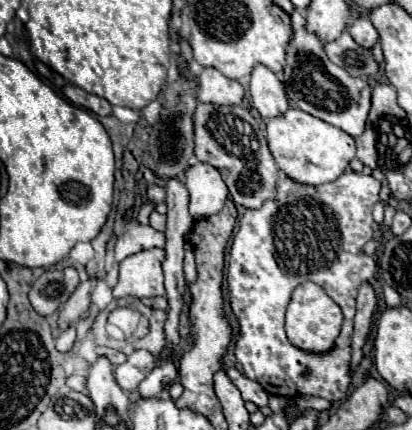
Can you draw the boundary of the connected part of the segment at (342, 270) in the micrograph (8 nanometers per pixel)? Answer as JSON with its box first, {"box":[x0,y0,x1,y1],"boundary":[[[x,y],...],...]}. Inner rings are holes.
{"box":[227,169,381,401],"boundary":[[[347,169],[337,181],[331,181],[331,183],[323,183],[323,185],[299,185],[297,181],[291,181],[291,177],[287,177],[285,173],[281,173],[279,177],[279,185],[277,185],[277,195],[273,201],[265,201],[259,209],[247,209],[243,213],[243,217],[239,219],[239,229],[233,237],[233,245],[231,245],[231,253],[229,253],[229,273],[227,273],[227,283],[229,283],[229,291],[231,291],[231,309],[233,313],[237,315],[237,321],[239,321],[239,339],[235,343],[235,357],[237,361],[243,365],[243,373],[261,383],[265,387],[267,393],[271,395],[279,395],[279,389],[285,389],[285,397],[299,397],[299,395],[315,395],[315,397],[323,397],[327,401],[341,401],[347,397],[347,389],[351,385],[351,333],[353,333],[353,317],[355,317],[355,297],[357,297],[357,289],[361,287],[361,283],[369,281],[373,275],[375,275],[375,261],[373,257],[369,257],[365,251],[363,251],[363,245],[373,237],[373,205],[381,201],[379,197],[379,191],[381,191],[381,183],[373,177],[373,175],[363,175],[363,173],[355,173],[351,169]],[[305,281],[313,281],[317,285],[323,285],[327,295],[337,301],[337,305],[341,307],[343,315],[345,315],[345,323],[341,327],[341,335],[337,337],[335,341],[335,347],[329,349],[327,353],[307,353],[295,345],[291,345],[291,341],[287,341],[287,335],[285,335],[285,309],[287,309],[287,303],[291,299],[291,293],[297,285],[305,283]],[[305,369],[311,369],[311,375],[309,377],[303,377],[303,371]]]}

